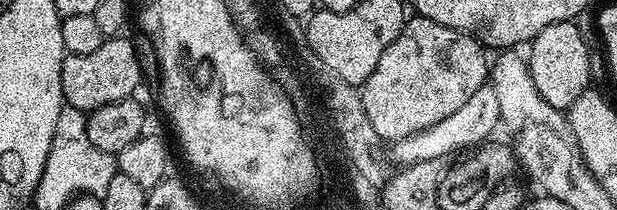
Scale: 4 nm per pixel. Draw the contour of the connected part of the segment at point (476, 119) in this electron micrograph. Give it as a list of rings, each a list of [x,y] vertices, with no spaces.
[[[485,83],[478,87],[478,91],[474,91],[474,95],[470,95],[470,99],[466,99],[466,103],[462,103],[462,107],[458,107],[458,111],[454,111],[454,115],[446,115],[442,123],[434,123],[434,127],[418,131],[401,141],[391,142],[392,157],[400,167],[433,163],[432,161],[454,152],[455,149],[462,149],[466,145],[474,147],[479,143],[487,142],[491,138],[488,136],[495,131],[496,127],[498,129],[500,124],[498,97],[491,85]]]

